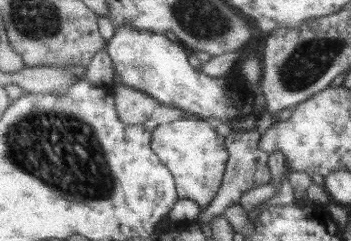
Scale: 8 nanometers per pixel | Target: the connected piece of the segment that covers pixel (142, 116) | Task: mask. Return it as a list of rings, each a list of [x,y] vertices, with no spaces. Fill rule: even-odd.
[[[121,85],[112,86],[111,89],[115,94],[120,119],[130,125],[144,123],[151,118],[154,108],[160,105],[155,99],[141,91],[136,91],[133,87]]]

